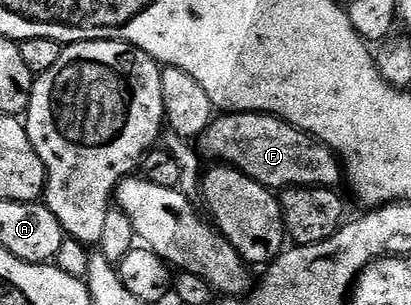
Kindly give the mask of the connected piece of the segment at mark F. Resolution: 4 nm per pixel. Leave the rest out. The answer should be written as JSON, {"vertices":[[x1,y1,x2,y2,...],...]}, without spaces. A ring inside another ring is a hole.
{"vertices":[[258,111,224,113,213,118,198,140,198,147,212,161,241,171,269,189,291,189,294,187,339,188,342,183,342,164,336,152,325,143,319,143,313,135,307,135,277,115,266,115]]}

